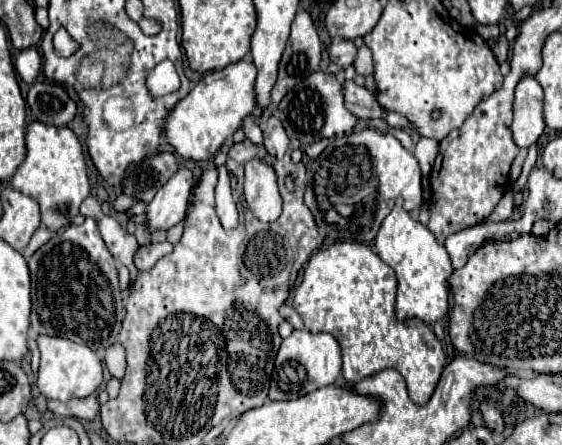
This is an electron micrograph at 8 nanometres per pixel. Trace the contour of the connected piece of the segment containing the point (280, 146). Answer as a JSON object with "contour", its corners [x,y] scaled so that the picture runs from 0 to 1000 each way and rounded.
{"contour":[[[479,263],[475,281],[468,285],[468,308],[472,308],[472,335],[479,348],[504,357],[507,339],[514,335],[514,308],[504,294],[504,281],[496,276],[496,267]]]}

